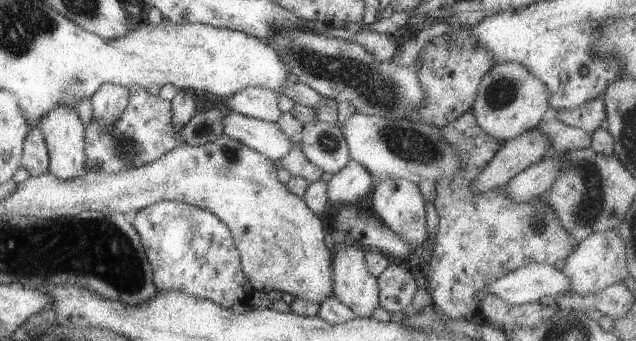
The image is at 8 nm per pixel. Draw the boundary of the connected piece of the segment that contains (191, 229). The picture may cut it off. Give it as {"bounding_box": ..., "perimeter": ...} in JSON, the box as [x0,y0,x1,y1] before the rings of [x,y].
{"bounding_box":[130,201,258,309],"perimeter":[[[159,201],[133,212],[130,220],[152,266],[154,285],[158,293],[181,291],[196,299],[210,300],[224,309],[230,309],[237,302],[246,303],[258,296],[242,271],[241,255],[231,231],[210,210],[179,201]]]}

